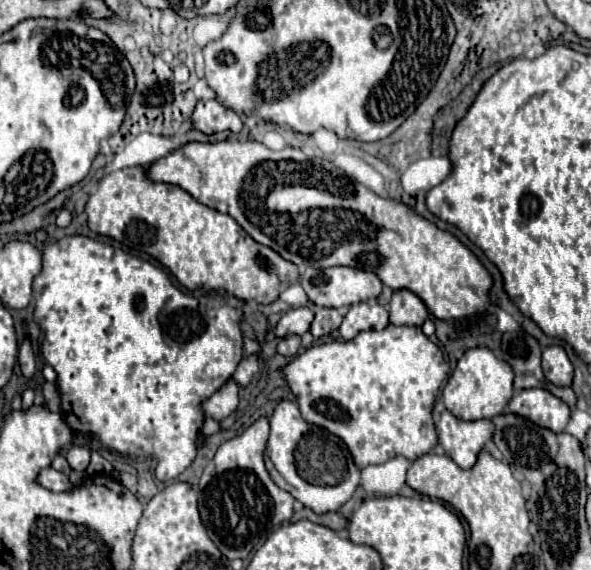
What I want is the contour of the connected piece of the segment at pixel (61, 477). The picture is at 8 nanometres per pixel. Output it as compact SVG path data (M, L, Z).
M46 467L44 471L40 471L40 475L36 477L36 483L40 483L42 487L46 487L50 491L68 491L70 489L68 477L64 473L54 471L52 467Z

